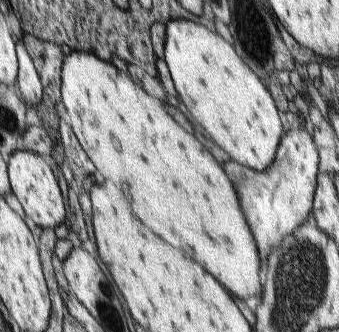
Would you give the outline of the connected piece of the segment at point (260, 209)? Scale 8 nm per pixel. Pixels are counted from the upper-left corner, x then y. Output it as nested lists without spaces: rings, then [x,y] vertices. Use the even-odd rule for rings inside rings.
[[[293,125],[288,128],[285,136],[280,138],[273,162],[264,171],[254,171],[229,160],[223,163],[223,172],[227,174],[233,190],[237,192],[240,209],[259,252],[259,260],[266,260],[268,254],[277,248],[285,237],[292,235],[307,220],[311,220],[313,188],[316,188],[316,180],[319,177],[318,152],[315,152],[313,142],[303,128],[296,128]]]

